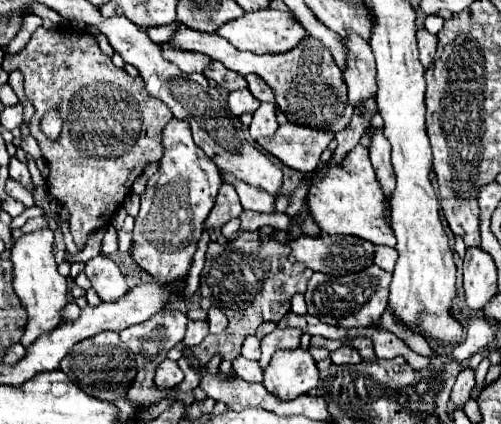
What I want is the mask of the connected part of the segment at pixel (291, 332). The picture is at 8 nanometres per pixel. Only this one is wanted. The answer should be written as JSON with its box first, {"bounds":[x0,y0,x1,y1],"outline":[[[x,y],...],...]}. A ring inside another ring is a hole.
{"bounds":[259,329,303,369],"outline":[[[275,329],[269,335],[265,335],[261,339],[261,359],[259,359],[261,369],[265,369],[269,365],[275,351],[279,351],[279,349],[297,349],[301,335],[303,333],[299,329]]]}

